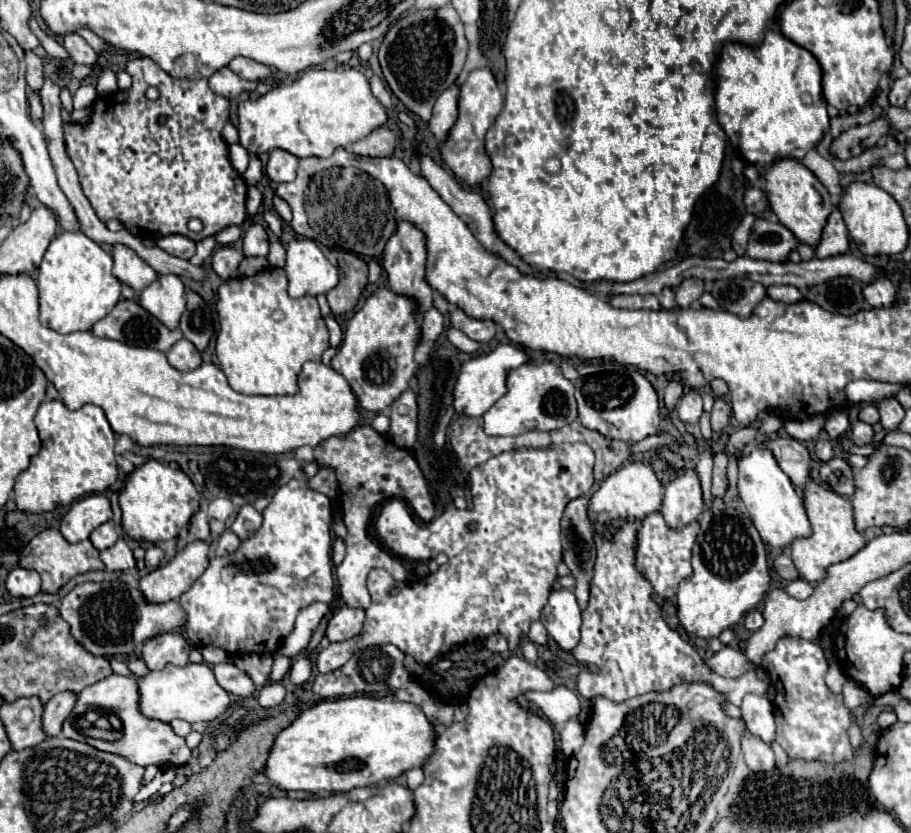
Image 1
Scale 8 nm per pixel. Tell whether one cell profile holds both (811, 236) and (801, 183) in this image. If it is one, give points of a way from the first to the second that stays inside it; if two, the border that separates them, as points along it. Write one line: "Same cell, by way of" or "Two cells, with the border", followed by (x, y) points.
Same cell, by way of (789, 217)

